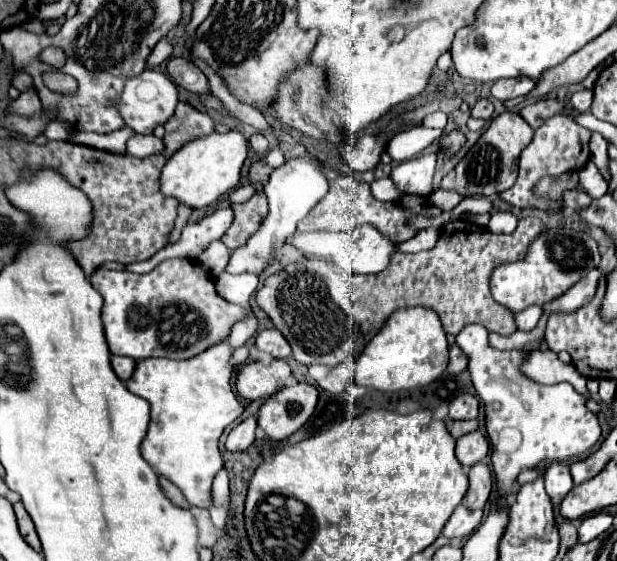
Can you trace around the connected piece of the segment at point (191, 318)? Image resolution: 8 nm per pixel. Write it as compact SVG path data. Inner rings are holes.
M167 259L147 275L99 267L91 275L91 285L105 299L103 325L109 351L137 361L149 357L191 359L225 341L237 321L253 315L251 309L219 297L213 277L191 259Z

